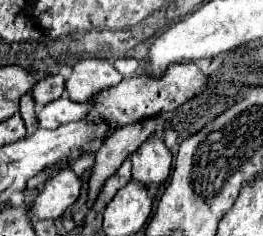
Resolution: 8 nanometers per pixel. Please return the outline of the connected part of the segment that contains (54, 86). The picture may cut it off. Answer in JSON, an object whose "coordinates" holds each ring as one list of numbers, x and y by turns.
{"coordinates":[[57,74,57,76,47,76,43,80,39,80,33,88,33,98,39,106,45,106,57,98,61,98,65,94,65,80]]}

